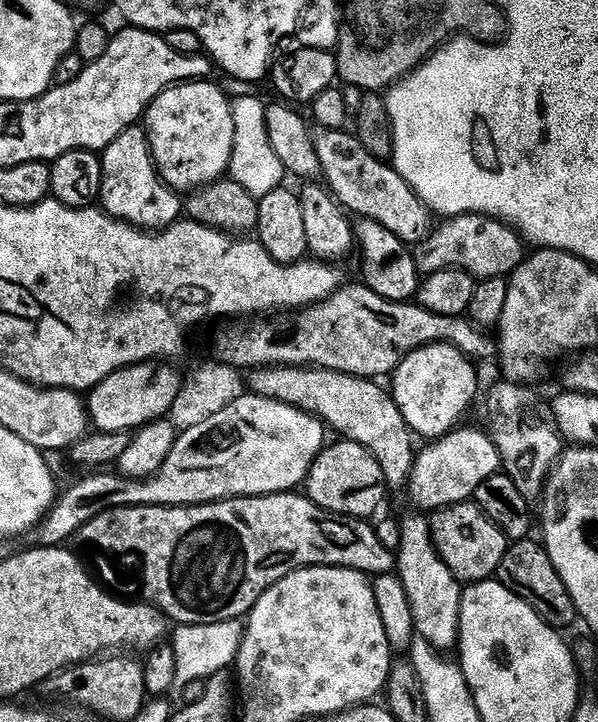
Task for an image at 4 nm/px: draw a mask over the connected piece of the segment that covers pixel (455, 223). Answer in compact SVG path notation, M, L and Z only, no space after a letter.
M465 214L445 219L443 223L442 244L436 242L436 248L440 252L436 252L434 264L430 264L430 274L444 269L460 269L480 282L492 277L508 278L525 259L526 251L520 245L521 237L503 220Z

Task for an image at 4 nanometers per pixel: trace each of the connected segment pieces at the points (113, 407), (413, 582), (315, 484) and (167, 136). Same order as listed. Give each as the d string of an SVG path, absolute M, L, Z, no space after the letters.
M145 362L108 375L99 386L91 389L87 397L86 407L91 423L101 433L131 431L167 417L182 383L179 374L164 364L167 363Z
M424 514L416 515L420 516L404 517L400 524L400 548L398 547L396 568L406 590L406 598L412 596L410 608L416 608L415 620L420 620L420 627L415 633L426 638L441 653L448 654L448 651L451 653L457 647L459 638L462 584L436 553L429 517Z
M345 438L337 440L337 444L329 443L316 455L308 471L306 494L318 506L322 506L322 510L330 510L339 516L372 518L383 506L384 499L390 496L382 467L366 446Z
M200 79L172 85L154 98L142 120L156 171L165 184L180 194L214 183L231 166L236 113L233 101L212 83Z

